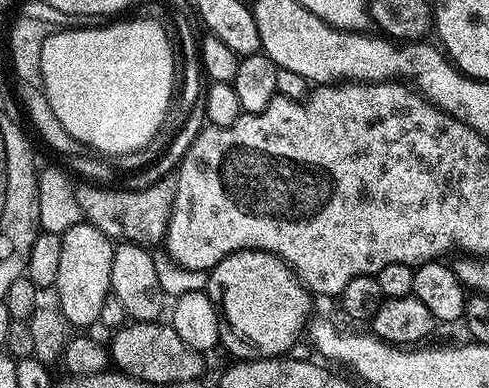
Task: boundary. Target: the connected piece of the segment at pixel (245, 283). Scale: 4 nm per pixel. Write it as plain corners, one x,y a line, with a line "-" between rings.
243,249
237,253
226,255
206,277
206,292
216,305
220,318
221,346
228,349
236,359
255,359
257,357
283,357
288,349
300,337
300,332
309,324
308,316
312,313
313,294
305,288
303,281
297,276
295,269
287,262
272,253
264,253
260,249

